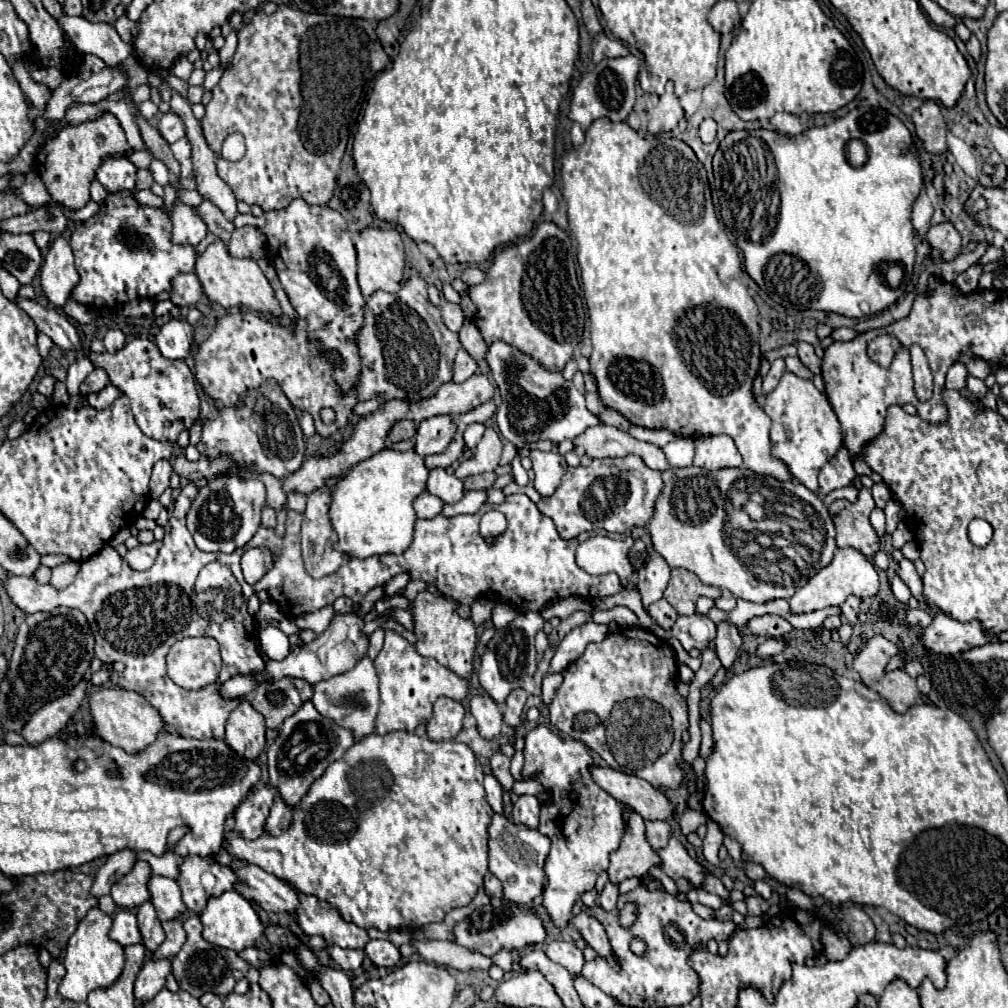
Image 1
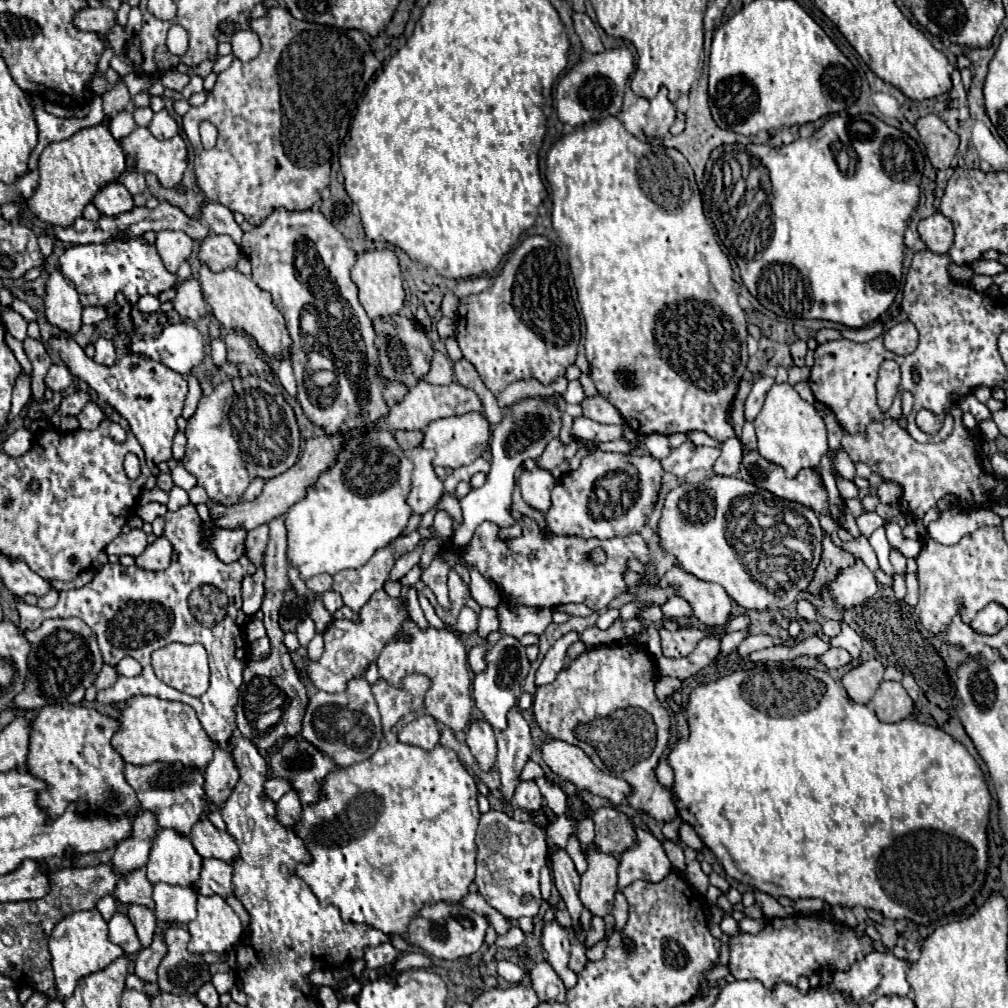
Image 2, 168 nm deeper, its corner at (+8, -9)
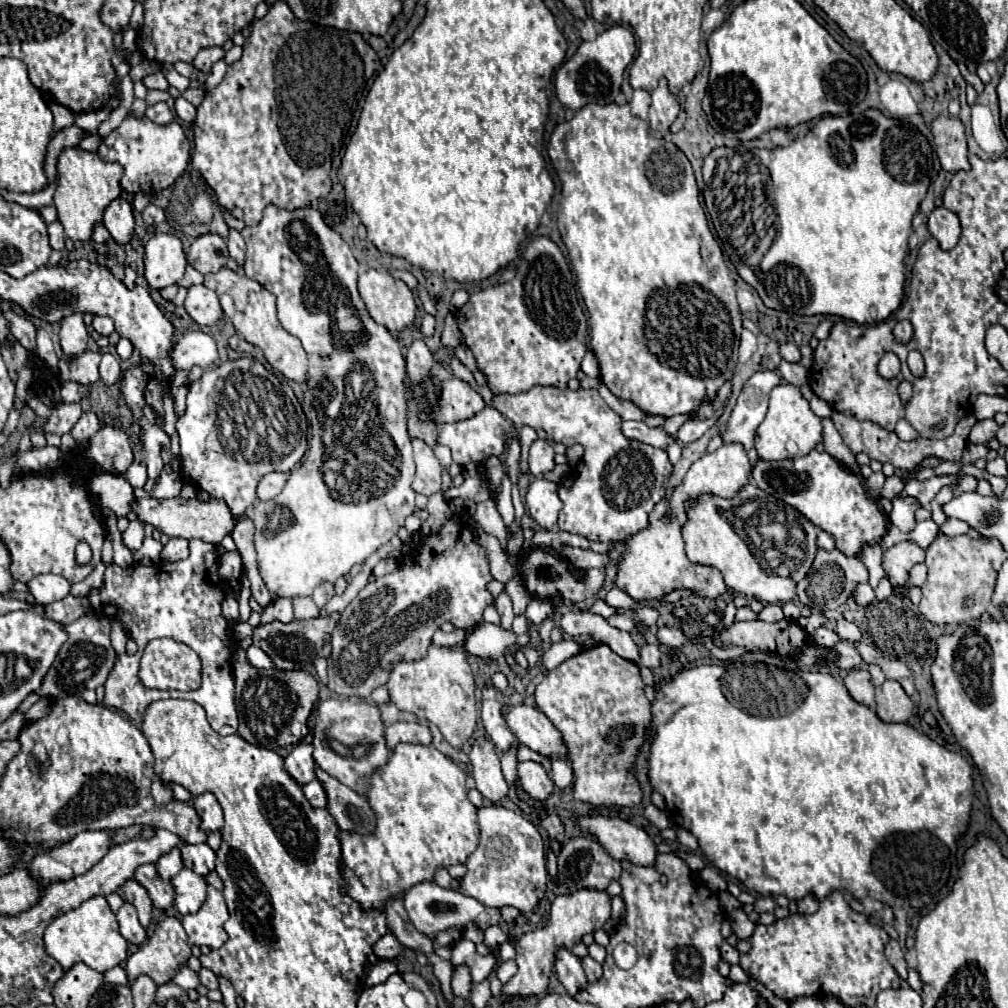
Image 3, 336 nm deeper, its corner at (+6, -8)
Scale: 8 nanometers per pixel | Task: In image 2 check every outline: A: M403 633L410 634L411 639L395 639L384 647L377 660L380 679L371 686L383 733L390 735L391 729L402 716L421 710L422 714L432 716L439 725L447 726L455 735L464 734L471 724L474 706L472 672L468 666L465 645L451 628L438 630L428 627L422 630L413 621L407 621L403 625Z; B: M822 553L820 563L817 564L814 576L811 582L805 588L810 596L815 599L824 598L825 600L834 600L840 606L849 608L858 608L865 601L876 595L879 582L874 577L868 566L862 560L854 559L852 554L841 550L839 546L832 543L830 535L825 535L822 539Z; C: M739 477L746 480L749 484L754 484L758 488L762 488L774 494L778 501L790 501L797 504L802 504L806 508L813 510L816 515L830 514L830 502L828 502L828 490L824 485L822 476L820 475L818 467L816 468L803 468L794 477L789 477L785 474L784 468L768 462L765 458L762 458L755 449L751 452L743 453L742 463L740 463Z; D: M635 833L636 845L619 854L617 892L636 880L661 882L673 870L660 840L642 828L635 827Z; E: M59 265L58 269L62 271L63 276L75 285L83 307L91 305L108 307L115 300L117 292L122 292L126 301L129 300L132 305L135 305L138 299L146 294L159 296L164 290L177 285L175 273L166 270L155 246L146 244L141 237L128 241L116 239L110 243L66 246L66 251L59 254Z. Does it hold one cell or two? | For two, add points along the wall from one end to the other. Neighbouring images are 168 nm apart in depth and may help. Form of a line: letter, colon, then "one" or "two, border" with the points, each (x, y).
A: two, border (380, 679), (401, 687), (408, 674), (423, 675), (428, 686), (421, 698), (421, 710)
B: two, border (856, 559), (854, 563), (845, 567), (826, 585), (824, 597)
C: one
D: one
E: one

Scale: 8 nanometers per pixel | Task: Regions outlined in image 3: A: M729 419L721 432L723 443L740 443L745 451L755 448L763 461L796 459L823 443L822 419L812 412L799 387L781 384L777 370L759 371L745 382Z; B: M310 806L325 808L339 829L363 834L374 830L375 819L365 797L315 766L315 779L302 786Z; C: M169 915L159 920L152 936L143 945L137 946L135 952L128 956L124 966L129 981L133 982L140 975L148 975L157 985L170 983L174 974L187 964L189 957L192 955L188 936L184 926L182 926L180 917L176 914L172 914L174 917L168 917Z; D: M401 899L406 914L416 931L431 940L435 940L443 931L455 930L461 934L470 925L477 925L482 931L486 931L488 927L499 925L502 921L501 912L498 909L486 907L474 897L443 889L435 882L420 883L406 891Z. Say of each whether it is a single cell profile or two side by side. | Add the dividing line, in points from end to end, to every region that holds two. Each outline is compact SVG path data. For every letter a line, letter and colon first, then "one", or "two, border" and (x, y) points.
A: two, border (780, 384), (778, 383), (769, 391), (766, 412), (754, 432), (754, 447)
B: two, border (315, 778), (325, 793), (325, 807)
C: one
D: one

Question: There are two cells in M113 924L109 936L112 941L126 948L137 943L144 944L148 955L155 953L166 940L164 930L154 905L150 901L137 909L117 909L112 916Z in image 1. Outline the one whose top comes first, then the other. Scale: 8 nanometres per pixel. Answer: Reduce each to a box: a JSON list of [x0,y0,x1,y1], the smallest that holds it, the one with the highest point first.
[[136,901,166,955],[109,909,142,948]]

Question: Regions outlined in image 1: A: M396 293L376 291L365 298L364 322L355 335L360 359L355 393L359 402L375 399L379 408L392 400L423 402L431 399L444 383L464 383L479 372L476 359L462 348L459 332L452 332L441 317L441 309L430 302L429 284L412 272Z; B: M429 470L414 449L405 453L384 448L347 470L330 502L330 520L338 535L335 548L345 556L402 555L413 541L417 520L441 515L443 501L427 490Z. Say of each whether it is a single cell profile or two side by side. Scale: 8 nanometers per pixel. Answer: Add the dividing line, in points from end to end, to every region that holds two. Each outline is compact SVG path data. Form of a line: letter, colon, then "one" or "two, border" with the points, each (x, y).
A: two, border (461, 347), (456, 352), (454, 358), (453, 379)
B: two, border (426, 490), (412, 504), (417, 519)

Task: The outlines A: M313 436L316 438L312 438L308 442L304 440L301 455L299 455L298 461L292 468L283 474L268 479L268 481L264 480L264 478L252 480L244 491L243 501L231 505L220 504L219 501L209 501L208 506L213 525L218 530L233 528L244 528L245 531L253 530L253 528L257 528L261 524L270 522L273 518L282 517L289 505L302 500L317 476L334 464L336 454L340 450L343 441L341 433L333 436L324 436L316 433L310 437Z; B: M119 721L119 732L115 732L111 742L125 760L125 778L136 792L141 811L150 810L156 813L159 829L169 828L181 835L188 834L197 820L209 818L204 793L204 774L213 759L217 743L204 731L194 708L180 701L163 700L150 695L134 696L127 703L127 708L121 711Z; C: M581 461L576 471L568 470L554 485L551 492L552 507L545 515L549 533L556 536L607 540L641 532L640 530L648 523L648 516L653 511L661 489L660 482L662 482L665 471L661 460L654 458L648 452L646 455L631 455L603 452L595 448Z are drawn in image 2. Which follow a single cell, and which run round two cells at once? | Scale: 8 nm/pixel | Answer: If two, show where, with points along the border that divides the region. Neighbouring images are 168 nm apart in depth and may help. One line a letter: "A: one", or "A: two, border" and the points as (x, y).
A: two, border (267, 481), (254, 499), (243, 501)
B: two, border (125, 763), (145, 765), (156, 761), (165, 763), (176, 762), (204, 771)
C: one

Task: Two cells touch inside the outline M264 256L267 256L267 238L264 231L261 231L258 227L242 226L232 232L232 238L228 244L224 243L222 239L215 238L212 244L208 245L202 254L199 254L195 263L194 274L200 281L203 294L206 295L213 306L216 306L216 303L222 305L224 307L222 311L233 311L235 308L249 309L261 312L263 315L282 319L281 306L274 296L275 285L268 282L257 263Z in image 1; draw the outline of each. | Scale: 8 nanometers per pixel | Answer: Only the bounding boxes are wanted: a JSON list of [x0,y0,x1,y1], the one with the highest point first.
[[228,226,267,261],[194,239,282,319]]

